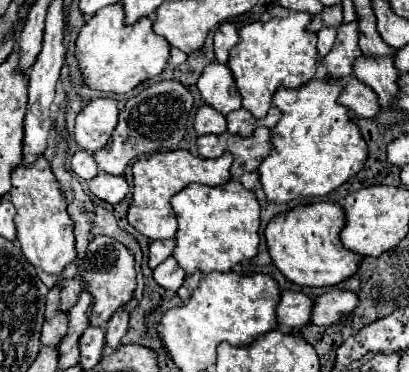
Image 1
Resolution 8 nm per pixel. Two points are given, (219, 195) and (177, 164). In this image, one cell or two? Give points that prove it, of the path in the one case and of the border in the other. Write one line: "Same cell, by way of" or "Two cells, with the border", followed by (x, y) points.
Two cells, with the border (177, 232), (178, 221), (171, 205), (171, 199), (180, 190), (193, 183), (222, 186), (222, 184), (226, 184), (231, 179)

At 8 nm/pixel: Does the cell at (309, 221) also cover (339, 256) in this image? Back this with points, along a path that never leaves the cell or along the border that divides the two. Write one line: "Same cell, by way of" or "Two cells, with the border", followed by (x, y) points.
Same cell, by way of (327, 239), (335, 256)

